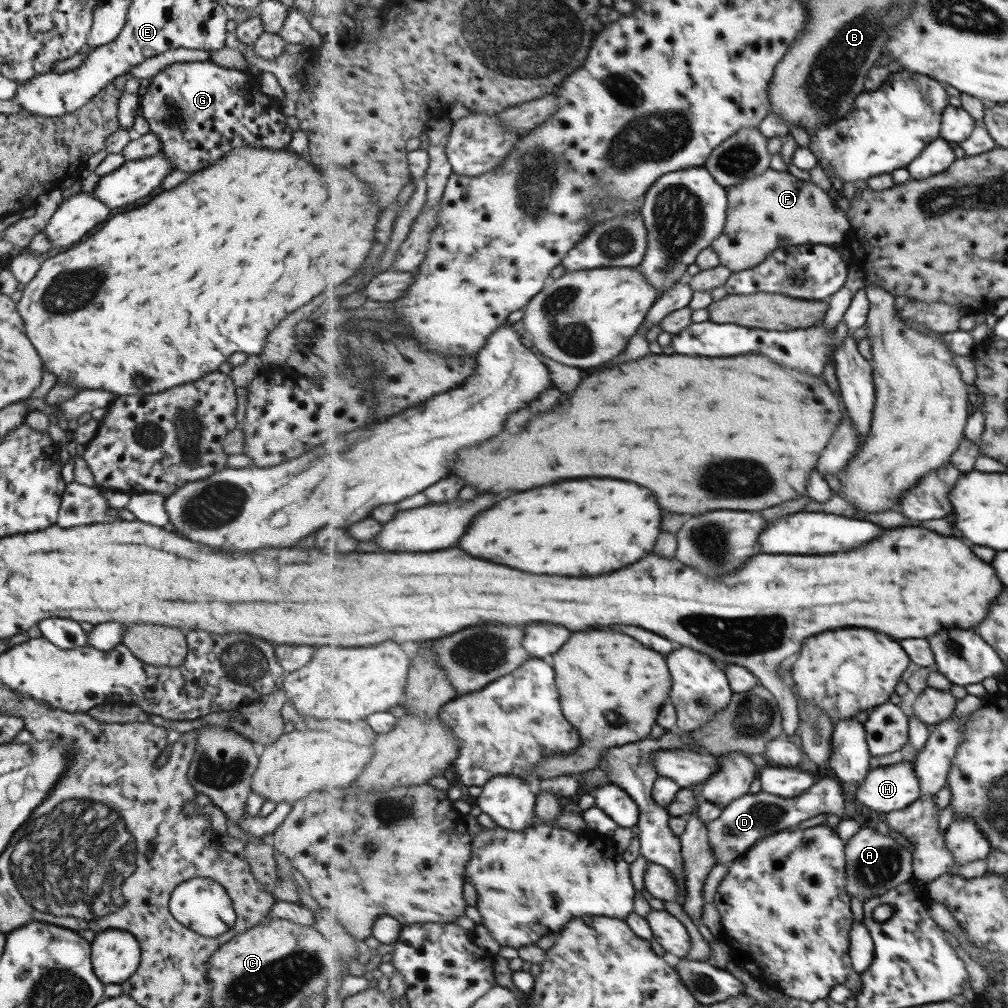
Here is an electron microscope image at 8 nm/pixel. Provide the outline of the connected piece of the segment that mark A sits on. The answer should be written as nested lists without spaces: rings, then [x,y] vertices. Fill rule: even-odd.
[[[864,827],[846,843],[847,890],[852,897],[865,900],[885,894],[914,877],[915,858],[911,850],[895,838],[880,834],[876,829]]]

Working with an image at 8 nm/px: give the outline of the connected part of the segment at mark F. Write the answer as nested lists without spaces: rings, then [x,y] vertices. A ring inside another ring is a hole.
[[[768,168],[763,174],[743,181],[743,184],[729,187],[728,194],[730,206],[726,228],[722,236],[714,241],[712,247],[719,254],[721,265],[727,266],[733,272],[743,272],[763,264],[775,249],[787,245],[840,244],[844,246],[852,235],[850,218],[836,202],[833,202],[832,195],[813,181],[799,180],[788,171]]]

